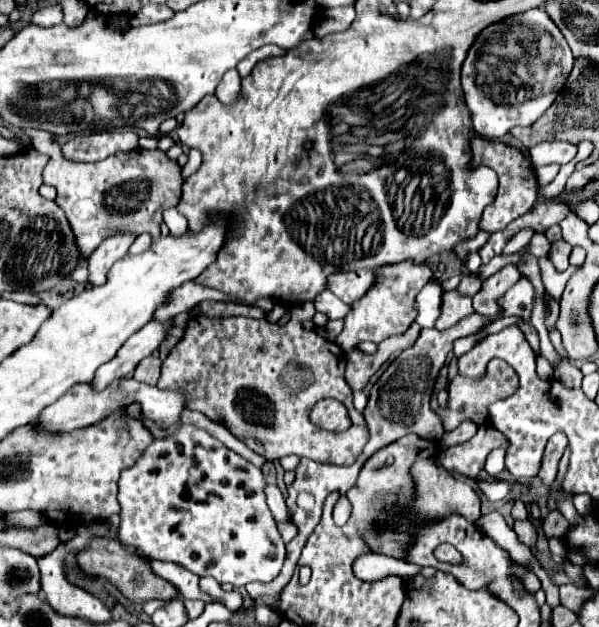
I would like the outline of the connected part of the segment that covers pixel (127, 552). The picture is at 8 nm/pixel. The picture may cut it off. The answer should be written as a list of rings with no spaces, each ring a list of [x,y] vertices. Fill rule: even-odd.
[[[119,539],[93,541],[93,545],[89,545],[89,549],[85,549],[83,553],[77,555],[77,561],[79,561],[81,569],[87,569],[87,573],[99,575],[99,577],[105,577],[107,581],[111,581],[135,605],[141,605],[149,599],[175,599],[175,597],[179,597],[179,591],[175,585],[171,585],[169,581],[165,581],[153,573],[151,563],[145,555],[137,553],[131,547],[125,547]]]

